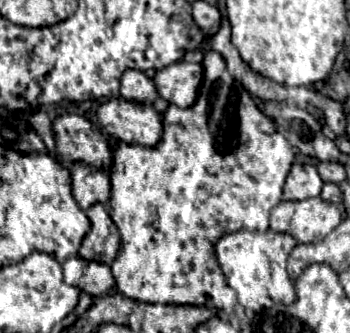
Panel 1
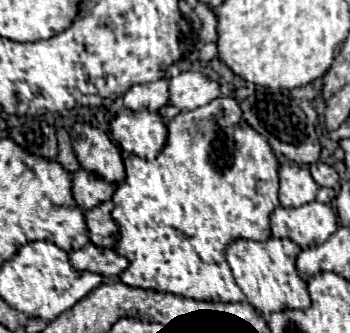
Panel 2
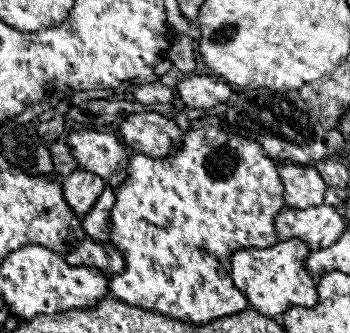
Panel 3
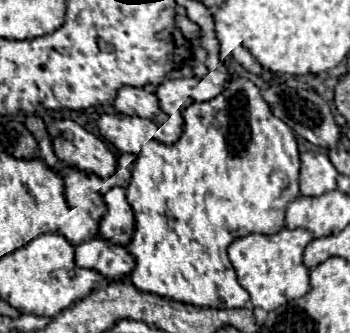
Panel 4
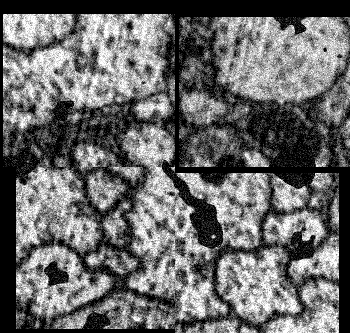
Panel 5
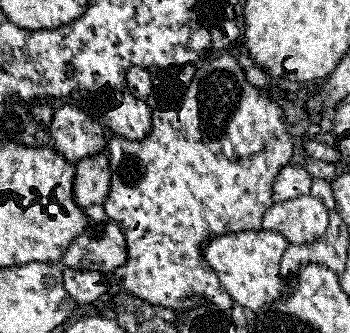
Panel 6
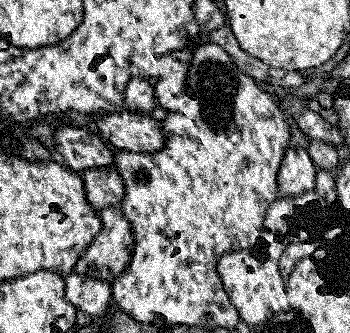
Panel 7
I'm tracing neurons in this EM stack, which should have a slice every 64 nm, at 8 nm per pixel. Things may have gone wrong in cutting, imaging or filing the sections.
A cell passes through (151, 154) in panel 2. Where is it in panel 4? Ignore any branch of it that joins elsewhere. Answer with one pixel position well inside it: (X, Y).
(138, 137)

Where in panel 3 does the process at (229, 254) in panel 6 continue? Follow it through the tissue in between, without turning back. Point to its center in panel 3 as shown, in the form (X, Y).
(273, 279)

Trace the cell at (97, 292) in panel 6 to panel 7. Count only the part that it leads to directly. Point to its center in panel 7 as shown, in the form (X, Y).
(89, 296)

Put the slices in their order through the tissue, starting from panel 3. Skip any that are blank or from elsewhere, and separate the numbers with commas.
3, 5, 2, 4, 1, 7, 6

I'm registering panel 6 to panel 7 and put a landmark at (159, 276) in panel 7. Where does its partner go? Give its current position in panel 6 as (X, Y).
(155, 263)

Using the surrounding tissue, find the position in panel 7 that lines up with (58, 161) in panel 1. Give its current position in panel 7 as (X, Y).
(67, 171)

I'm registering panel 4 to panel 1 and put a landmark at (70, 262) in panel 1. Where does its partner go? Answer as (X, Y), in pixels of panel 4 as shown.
(82, 245)

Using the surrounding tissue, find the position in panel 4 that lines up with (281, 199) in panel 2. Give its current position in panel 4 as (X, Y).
(303, 188)

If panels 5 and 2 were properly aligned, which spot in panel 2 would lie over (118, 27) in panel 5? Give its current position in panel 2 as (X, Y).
(122, 16)

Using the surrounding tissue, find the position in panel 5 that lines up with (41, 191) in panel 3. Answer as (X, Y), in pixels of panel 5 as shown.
(63, 188)

